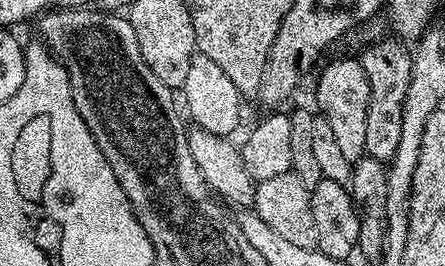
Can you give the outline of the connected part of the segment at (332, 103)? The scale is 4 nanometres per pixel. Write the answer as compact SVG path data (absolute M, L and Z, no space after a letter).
M356 56L341 57L333 61L317 77L317 105L320 116L331 127L342 154L355 162L365 156L367 147L367 103L371 103L371 83L367 83L367 71L363 71Z

